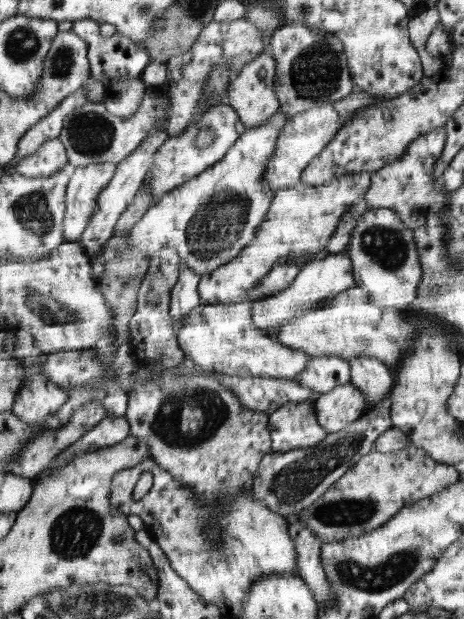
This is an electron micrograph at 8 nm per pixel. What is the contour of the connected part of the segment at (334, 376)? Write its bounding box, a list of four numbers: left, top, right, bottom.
[294,355,351,395]

